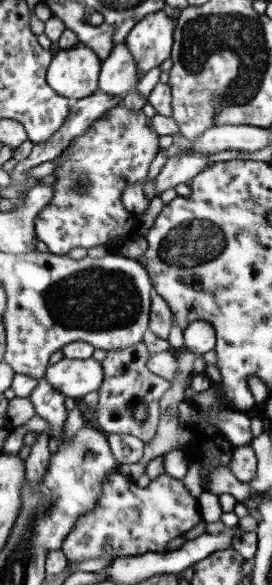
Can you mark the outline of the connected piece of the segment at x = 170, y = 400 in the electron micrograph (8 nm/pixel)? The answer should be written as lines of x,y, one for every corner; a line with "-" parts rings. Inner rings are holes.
183,350
179,352
174,351
174,356
177,358
176,366
178,366
178,370
176,371
176,374
174,374
173,380
170,380
170,386
168,386
167,392
163,395
163,397
159,401
160,417
157,425
156,436
153,437
152,441
144,443
143,453
141,459
138,462
132,464
121,464
119,467
120,472
127,479
132,479
133,482
142,473
144,473
146,463
149,460
156,458
156,456
162,456
162,454
168,452
169,450
179,449
180,447
183,447
188,443
190,437
192,437
192,434
190,434
188,430
182,428
178,424
177,406
180,401
184,400
182,394
183,389
185,388
184,378
186,378
186,376
188,376
190,372
193,371
192,362
194,362
195,355
193,353

